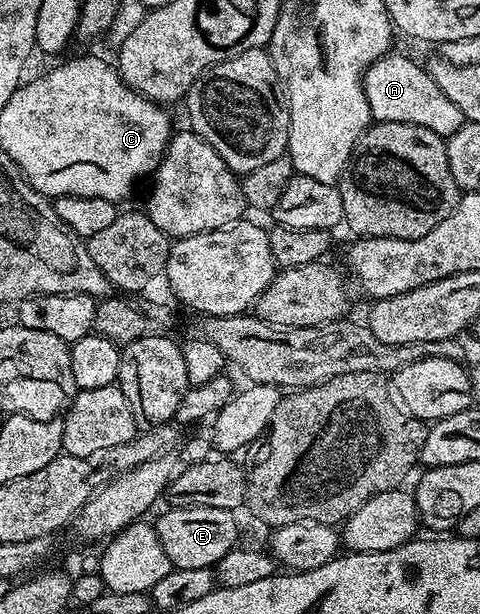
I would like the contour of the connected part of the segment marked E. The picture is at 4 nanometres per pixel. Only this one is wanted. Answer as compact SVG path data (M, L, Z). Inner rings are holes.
M170 507L159 519L153 520L160 545L168 553L171 568L213 568L239 542L238 519L234 511L211 507Z

